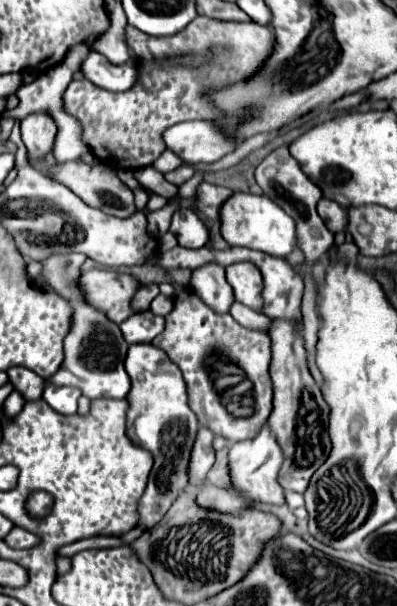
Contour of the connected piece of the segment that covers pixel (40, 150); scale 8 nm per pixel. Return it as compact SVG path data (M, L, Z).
M28 114L20 122L20 132L22 132L22 142L28 150L28 164L34 166L34 164L42 162L48 156L48 152L52 152L58 130L50 116Z

